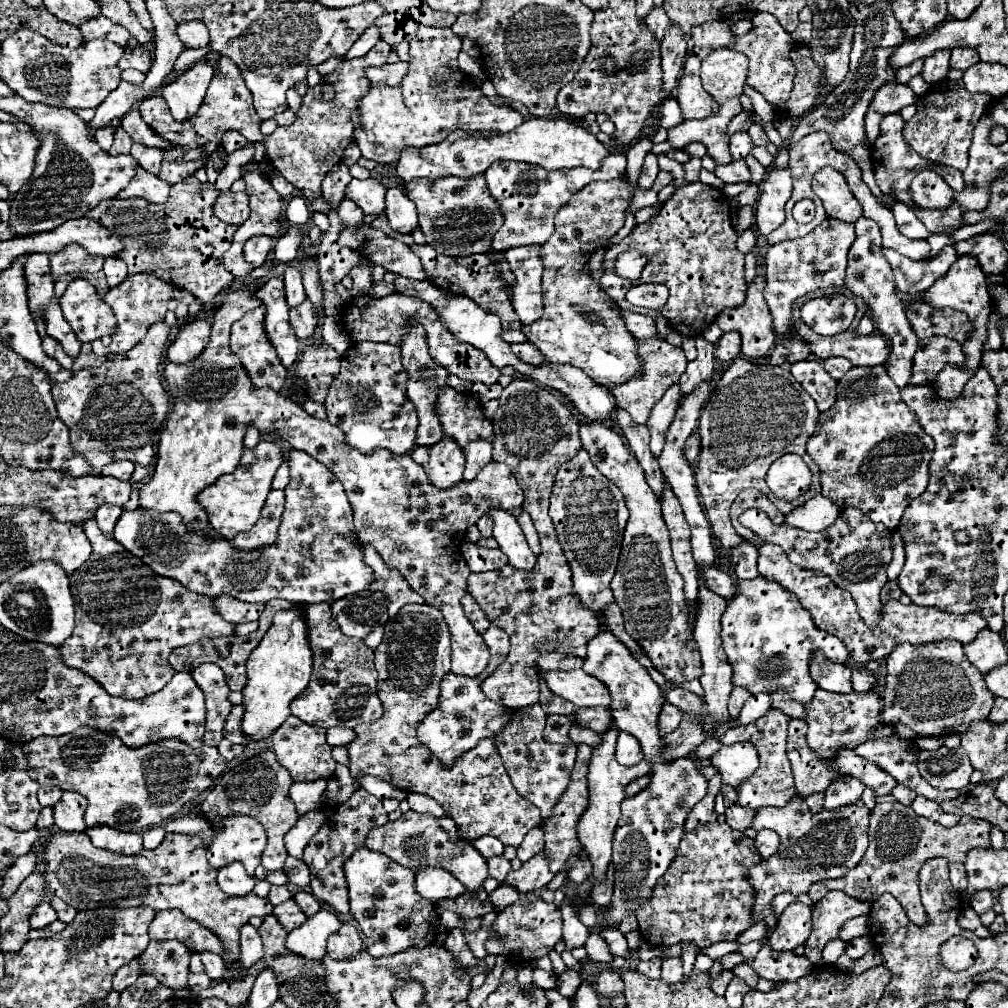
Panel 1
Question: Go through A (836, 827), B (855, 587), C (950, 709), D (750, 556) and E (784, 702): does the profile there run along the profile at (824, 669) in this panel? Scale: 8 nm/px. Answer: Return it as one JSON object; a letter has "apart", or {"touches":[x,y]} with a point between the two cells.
{"A":"apart","B":"apart","C":"apart","D":"apart","E":"apart"}

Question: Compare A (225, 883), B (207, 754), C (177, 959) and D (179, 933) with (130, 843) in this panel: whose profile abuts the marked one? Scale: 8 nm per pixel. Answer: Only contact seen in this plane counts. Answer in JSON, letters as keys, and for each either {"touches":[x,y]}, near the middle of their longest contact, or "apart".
{"A":"apart","B":{"touches":[115,828]},"C":"apart","D":"apart"}

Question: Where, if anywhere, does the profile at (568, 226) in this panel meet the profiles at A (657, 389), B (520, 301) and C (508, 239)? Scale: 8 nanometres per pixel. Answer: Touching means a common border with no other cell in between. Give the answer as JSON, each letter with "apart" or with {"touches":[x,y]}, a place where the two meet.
{"A":{"touches":[637,372]},"B":{"touches":[541,288]},"C":{"touches":[570,198]}}

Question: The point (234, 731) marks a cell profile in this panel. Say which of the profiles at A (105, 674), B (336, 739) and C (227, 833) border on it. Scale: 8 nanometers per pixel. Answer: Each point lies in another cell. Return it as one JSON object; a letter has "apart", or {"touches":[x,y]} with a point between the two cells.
{"A":"apart","B":"apart","C":"apart"}

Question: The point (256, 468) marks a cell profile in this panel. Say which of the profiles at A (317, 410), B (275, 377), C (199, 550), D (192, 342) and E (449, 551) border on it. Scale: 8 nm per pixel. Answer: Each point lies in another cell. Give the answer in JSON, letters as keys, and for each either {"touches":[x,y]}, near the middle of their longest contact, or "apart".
{"A":"apart","B":"apart","C":{"touches":[222,537]},"D":"apart","E":{"touches":[211,484]}}

